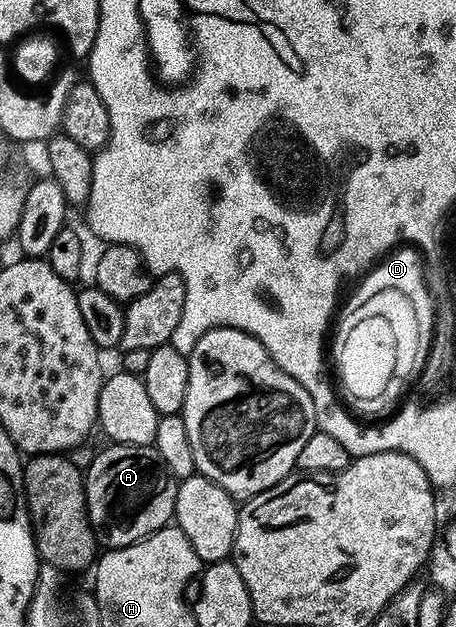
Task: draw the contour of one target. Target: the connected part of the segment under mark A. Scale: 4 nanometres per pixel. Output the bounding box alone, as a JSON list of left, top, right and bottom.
[84,445,177,550]

